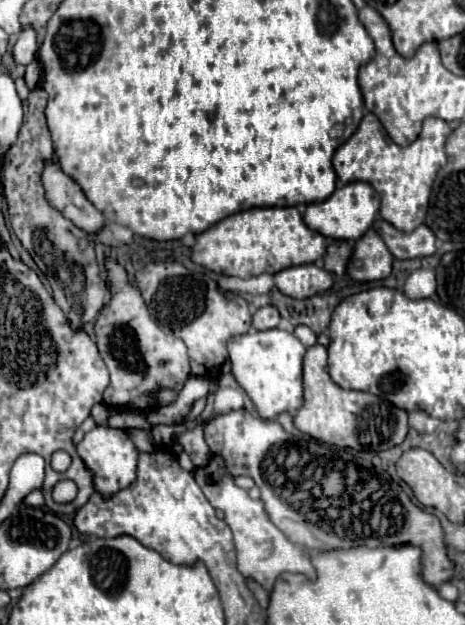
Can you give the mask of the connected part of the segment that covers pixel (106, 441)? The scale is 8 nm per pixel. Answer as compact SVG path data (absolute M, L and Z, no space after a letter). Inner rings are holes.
M108 425L94 427L90 433L82 437L82 441L76 445L78 455L84 459L84 463L94 471L94 487L102 495L112 495L124 487L128 487L136 479L136 445L128 439L126 431L112 429Z

